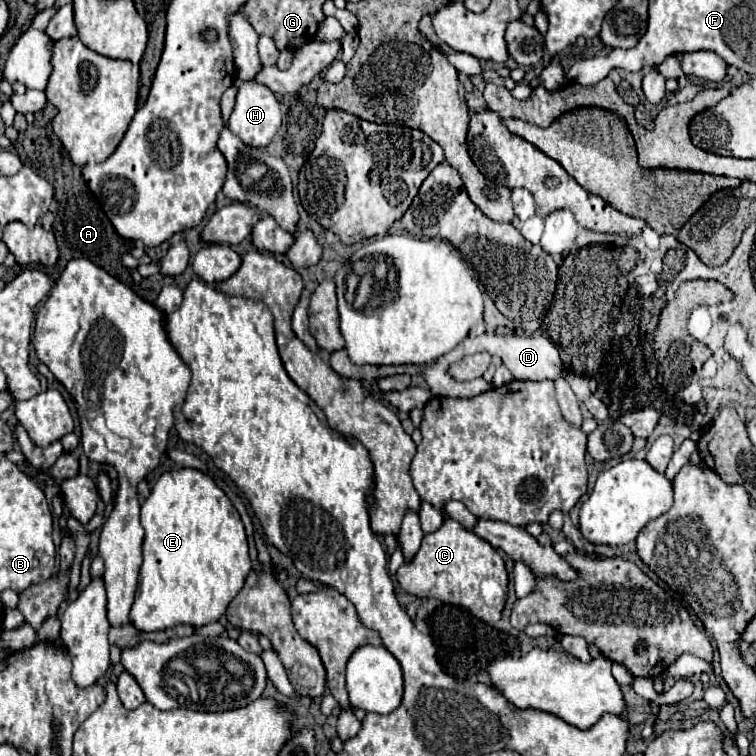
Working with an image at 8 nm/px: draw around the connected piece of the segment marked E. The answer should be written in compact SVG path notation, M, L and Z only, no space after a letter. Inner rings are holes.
M183 467L167 471L157 479L151 495L141 505L141 525L145 529L143 565L135 603L129 613L131 623L141 631L161 631L175 625L201 627L217 621L251 571L245 527L225 491L199 469Z

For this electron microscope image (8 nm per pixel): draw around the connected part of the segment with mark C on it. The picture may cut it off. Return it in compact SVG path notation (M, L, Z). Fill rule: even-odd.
M445 519L439 531L423 537L421 549L413 561L401 565L397 571L397 581L415 597L433 597L443 603L461 605L481 621L495 623L501 619L501 611L505 607L509 575L495 547L457 521Z

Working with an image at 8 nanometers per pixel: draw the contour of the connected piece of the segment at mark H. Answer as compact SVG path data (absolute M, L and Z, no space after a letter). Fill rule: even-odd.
M235 81L239 93L237 93L237 101L233 107L233 113L229 117L229 129L245 143L251 147L267 147L271 143L271 139L275 137L275 133L281 127L281 109L279 109L279 101L275 99L273 91L267 89L265 85L257 83L257 81Z

